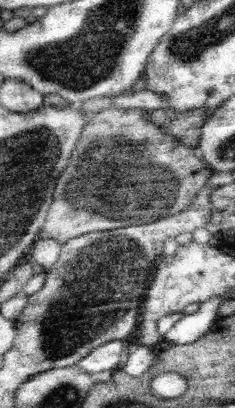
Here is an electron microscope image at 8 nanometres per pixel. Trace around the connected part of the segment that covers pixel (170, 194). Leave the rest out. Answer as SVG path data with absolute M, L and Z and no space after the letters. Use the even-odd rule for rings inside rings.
M110 107L91 115L89 122L84 125L69 163L58 177L53 201L38 238L56 238L62 243L70 238L78 238L78 235L124 227L128 225L126 222L132 222L134 226L142 222L154 222L166 218L167 215L178 214L180 210L186 210L186 206L190 206L190 202L202 190L210 176L210 165L206 165L202 157L192 153L188 145L147 120L145 115L149 112L136 107Z

